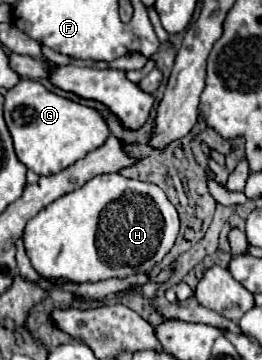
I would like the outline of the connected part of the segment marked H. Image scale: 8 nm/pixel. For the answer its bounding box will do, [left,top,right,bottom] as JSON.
[25,173,179,283]

